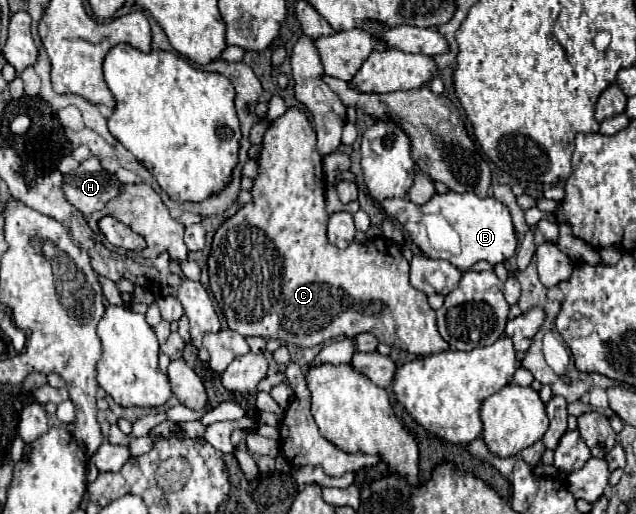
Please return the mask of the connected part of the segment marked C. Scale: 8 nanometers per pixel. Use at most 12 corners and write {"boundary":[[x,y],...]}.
{"boundary":[[301,109],[263,135],[217,229],[229,329],[315,347],[449,349],[385,237],[325,235]]}

